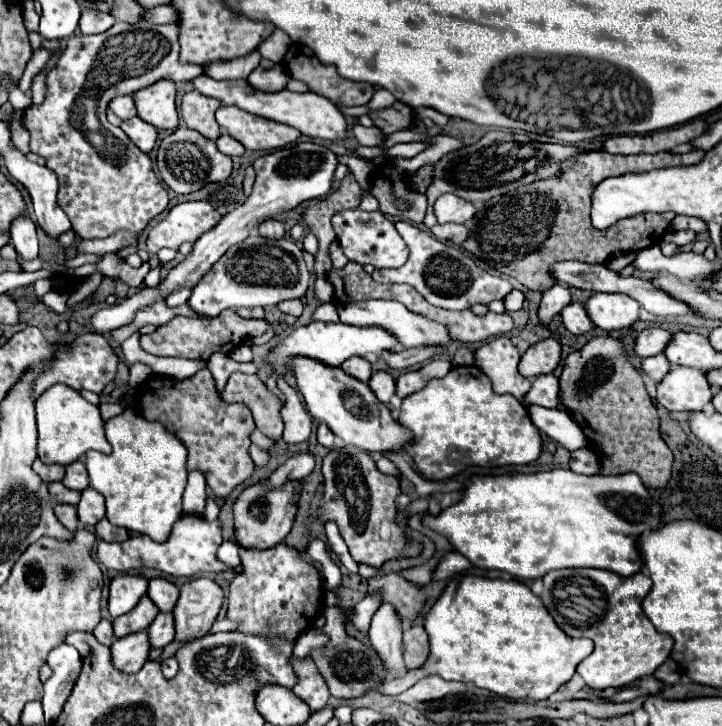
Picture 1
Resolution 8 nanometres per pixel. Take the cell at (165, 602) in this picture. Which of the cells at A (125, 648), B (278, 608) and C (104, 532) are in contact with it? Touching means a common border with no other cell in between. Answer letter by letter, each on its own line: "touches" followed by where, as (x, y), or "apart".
A: apart
B: apart
C: apart

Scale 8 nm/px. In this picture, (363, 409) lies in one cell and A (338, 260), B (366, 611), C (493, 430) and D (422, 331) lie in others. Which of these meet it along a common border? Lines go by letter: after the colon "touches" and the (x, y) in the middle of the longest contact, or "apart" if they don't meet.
A: apart
B: apart
C: touches (405, 428)
D: apart

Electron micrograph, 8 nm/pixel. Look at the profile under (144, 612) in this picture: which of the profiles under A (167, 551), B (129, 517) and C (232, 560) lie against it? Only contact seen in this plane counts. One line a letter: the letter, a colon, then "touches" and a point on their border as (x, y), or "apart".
A: apart
B: apart
C: apart

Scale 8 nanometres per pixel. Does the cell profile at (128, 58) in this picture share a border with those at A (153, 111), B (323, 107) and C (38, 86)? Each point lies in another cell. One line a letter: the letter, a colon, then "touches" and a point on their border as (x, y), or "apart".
A: touches (155, 82)
B: touches (196, 75)
C: touches (45, 91)

